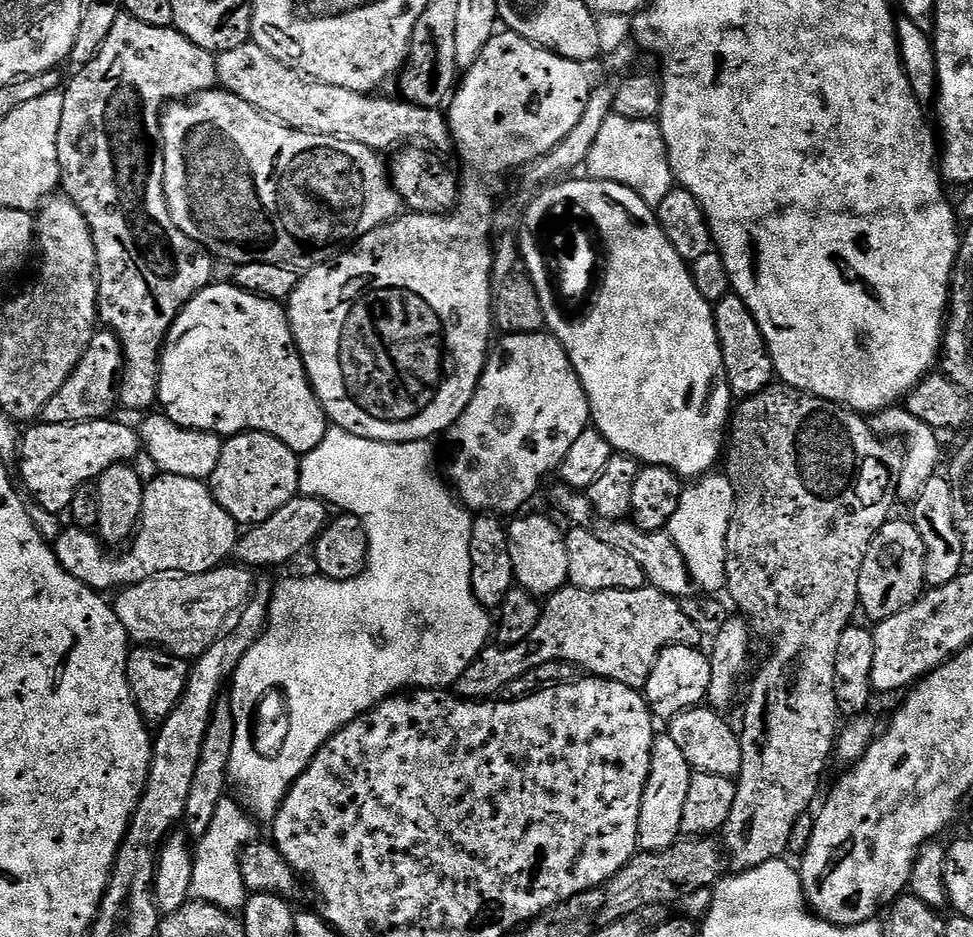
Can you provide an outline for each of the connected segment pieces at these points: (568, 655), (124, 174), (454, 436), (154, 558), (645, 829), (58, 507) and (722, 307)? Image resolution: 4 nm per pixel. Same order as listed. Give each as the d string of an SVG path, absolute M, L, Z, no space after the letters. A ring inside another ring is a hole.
M565 586L543 601L540 621L530 638L520 644L482 649L478 658L474 658L457 678L454 691L465 700L492 698L506 682L514 682L514 678L526 674L526 670L555 660L565 660L583 671L585 668L588 671L585 673L593 677L642 690L663 648L672 644L695 648L701 640L698 626L686 618L679 599L651 586L634 590L586 590Z
M127 14L120 15L117 18L117 21L114 22L113 29L110 30L109 37L106 38L104 44L100 48L100 52L93 58L91 62L89 62L84 67L81 67L79 71L76 73L77 76L73 78L72 81L70 79L67 81L66 84L66 91L64 92L64 105L62 106L62 126L58 130L58 158L60 159L60 178L62 181L62 188L65 192L67 199L73 200L75 204L78 206L80 210L82 210L85 218L88 220L88 225L90 226L90 234L94 238L94 250L96 251L96 274L98 277L98 283L100 286L100 303L98 305L98 316L101 321L104 320L109 329L116 333L116 336L120 340L120 344L124 347L124 371L122 373L122 379L118 385L118 404L121 409L129 408L132 412L140 412L143 413L145 410L143 408L148 408L151 404L155 405L157 403L159 394L160 394L160 354L164 351L164 342L168 339L168 331L172 328L172 324L178 318L178 314L181 310L184 309L185 306L188 305L189 302L196 297L197 294L200 293L201 290L207 288L209 284L213 283L214 276L212 276L212 260L213 257L210 255L207 248L203 248L199 242L196 240L191 240L189 236L186 234L182 234L182 230L178 230L178 226L174 222L174 218L170 214L170 210L168 209L168 203L166 202L166 190L164 189L164 143L162 142L162 138L160 137L160 117L169 102L180 102L183 101L185 98L191 98L194 96L200 95L202 92L211 92L213 89L217 87L219 76L218 70L216 69L216 56L213 53L208 52L202 46L198 46L194 42L190 42L190 38L186 38L182 35L182 33L177 30L176 27L171 28L159 28L158 26L146 26L146 22L138 22L133 16L129 16Z
M547 331L535 332L534 334L514 334L513 336L505 335L504 341L500 344L500 349L493 351L489 355L485 365L484 373L480 376L480 381L476 387L474 398L466 406L466 410L458 418L458 422L453 424L446 433L446 439L452 443L452 461L448 464L448 476L451 487L454 489L457 497L462 501L465 508L476 514L505 514L504 512L519 513L532 500L532 495L540 488L540 483L548 475L555 473L559 469L560 463L566 458L566 453L570 446L574 446L578 434L582 430L590 427L590 409L588 407L588 395L584 392L582 382L570 362L568 352L564 345L560 343L557 337L549 334Z
M156 474L153 480L147 481L144 489L144 501L140 511L138 531L131 541L130 547L121 556L111 556L105 545L95 535L89 534L83 528L68 526L54 541L54 551L58 562L78 582L95 588L97 592L107 593L107 588L123 590L142 582L151 576L161 574L202 574L219 568L225 563L227 556L231 557L236 551L238 525L236 520L222 510L220 503L212 497L212 489L205 481L181 476Z
M668 734L657 735L652 746L651 772L639 807L637 847L644 852L661 852L681 837L682 809L690 790L693 768Z
M116 418L87 420L81 424L36 422L29 428L32 429L23 433L20 442L20 476L33 496L31 499L52 513L67 513L80 487L95 481L112 464L135 461L135 456L142 452L139 431L128 424L119 424Z
M735 294L723 296L722 299L715 301L712 317L716 323L726 378L733 397L753 396L773 383L774 369L764 342L764 335L754 314L750 314L746 302L742 302L742 298Z

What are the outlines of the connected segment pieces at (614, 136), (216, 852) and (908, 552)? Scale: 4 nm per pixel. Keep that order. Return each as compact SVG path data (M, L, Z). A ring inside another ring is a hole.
M608 116L598 130L597 141L585 164L587 175L594 180L626 185L653 208L659 207L666 194L675 187L676 179L669 164L668 147L657 121Z
M225 798L218 804L218 811L214 814L214 822L210 822L208 833L199 837L194 848L194 874L190 878L191 899L204 900L207 904L216 904L229 910L243 909L244 901L250 893L242 882L240 851L253 843L257 836L256 828L252 825L253 817L244 813L245 805L241 804L232 798Z
M889 518L878 530L878 534L868 543L866 558L858 574L859 607L862 612L879 622L906 610L925 591L924 567L926 554L922 534L918 534L916 525L911 519L896 520Z

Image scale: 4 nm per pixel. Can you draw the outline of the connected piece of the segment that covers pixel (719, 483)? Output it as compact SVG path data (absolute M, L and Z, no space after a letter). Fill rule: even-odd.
M724 474L716 475L705 475L685 487L678 502L678 510L674 510L674 518L666 529L674 538L678 550L682 550L682 558L688 567L691 583L695 587L697 584L698 587L705 588L700 590L708 594L719 593L726 584L726 538L728 523L732 520L732 510L736 507L736 495L731 479Z

